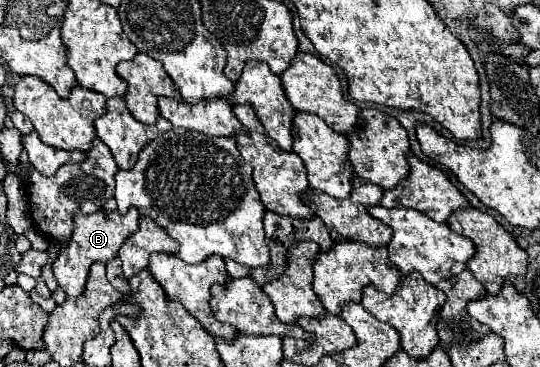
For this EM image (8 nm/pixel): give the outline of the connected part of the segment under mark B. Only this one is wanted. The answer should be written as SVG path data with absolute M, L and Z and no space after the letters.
M99 210L95 214L75 218L75 230L69 240L69 248L65 252L61 252L57 262L53 264L53 272L59 282L59 288L65 290L67 298L81 296L81 292L85 290L85 282L89 278L89 266L93 262L107 264L109 260L113 260L117 256L119 248L123 246L125 238L129 238L129 234L137 232L137 226L139 226L139 212L137 210L129 210L125 216L121 216L117 210L115 212Z

